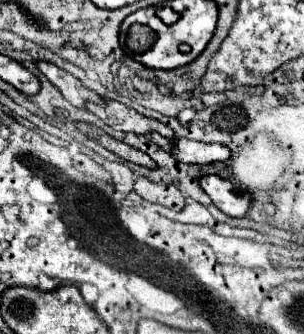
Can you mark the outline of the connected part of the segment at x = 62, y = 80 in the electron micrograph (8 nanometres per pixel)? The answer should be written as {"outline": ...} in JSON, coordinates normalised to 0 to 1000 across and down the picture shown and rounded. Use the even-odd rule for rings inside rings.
{"outline":[[[125,183],[118,189],[132,219],[151,225],[151,237],[211,284],[217,302],[230,302],[243,320],[276,320],[289,302],[309,302],[309,308],[336,308],[342,296],[329,284],[316,284],[309,272],[283,266],[243,225],[191,207],[184,195],[171,189],[151,189],[151,183]]]}

